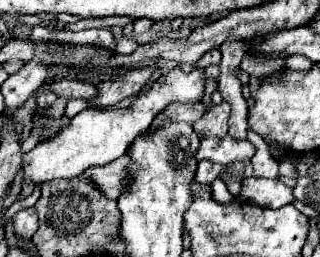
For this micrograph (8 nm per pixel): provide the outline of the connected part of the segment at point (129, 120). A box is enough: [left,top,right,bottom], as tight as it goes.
[23,67,205,185]

